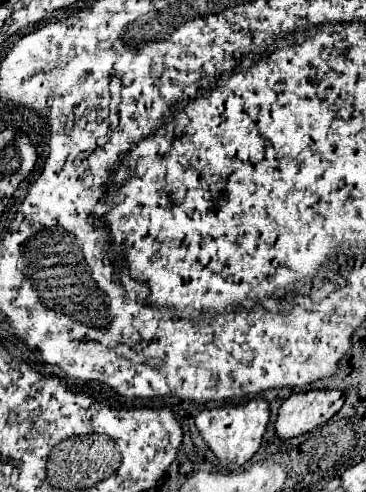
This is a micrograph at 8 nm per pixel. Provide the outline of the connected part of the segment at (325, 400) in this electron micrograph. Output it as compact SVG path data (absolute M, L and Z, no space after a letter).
M312 389L290 395L276 419L276 435L280 439L308 433L320 423L326 423L344 405L344 393L338 389Z

